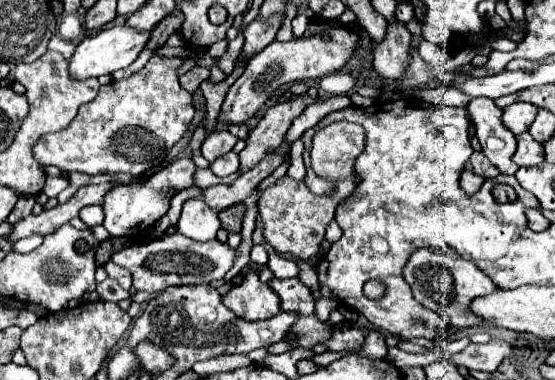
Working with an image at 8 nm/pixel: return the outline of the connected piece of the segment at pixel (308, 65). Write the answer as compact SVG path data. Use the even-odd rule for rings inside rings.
M346 27L328 29L326 33L314 35L314 37L308 37L308 39L302 37L302 39L292 39L288 43L278 43L278 41L270 43L264 51L256 53L248 61L244 73L228 89L228 95L222 103L222 111L220 111L220 117L218 117L216 131L226 129L230 123L244 123L246 119L250 119L266 103L266 99L270 99L274 89L280 87L280 85L324 77L328 73L334 73L334 71L342 69L346 65L346 61L352 57L356 45L358 45L358 35L350 29L346 29ZM324 35L328 35L330 39L324 41Z

